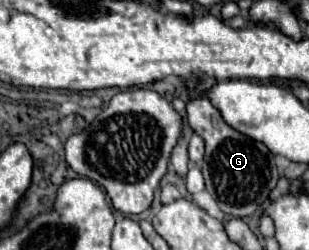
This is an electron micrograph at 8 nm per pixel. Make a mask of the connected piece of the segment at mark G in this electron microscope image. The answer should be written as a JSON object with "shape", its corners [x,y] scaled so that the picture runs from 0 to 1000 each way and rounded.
{"shape":[[[631,380],[605,404],[605,476],[618,516],[663,564],[663,636],[650,652],[650,684],[670,764],[702,804],[709,836],[748,868],[799,868],[832,852],[903,716],[890,628],[877,708],[877,604],[851,572],[832,572],[741,508],[722,484],[715,444],[663,380]]]}

